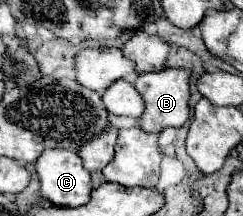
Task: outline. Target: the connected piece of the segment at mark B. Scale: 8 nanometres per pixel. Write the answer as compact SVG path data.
M163 69L157 73L141 73L135 81L145 111L139 117L139 127L147 133L159 133L165 127L181 127L189 119L189 71L185 69Z

